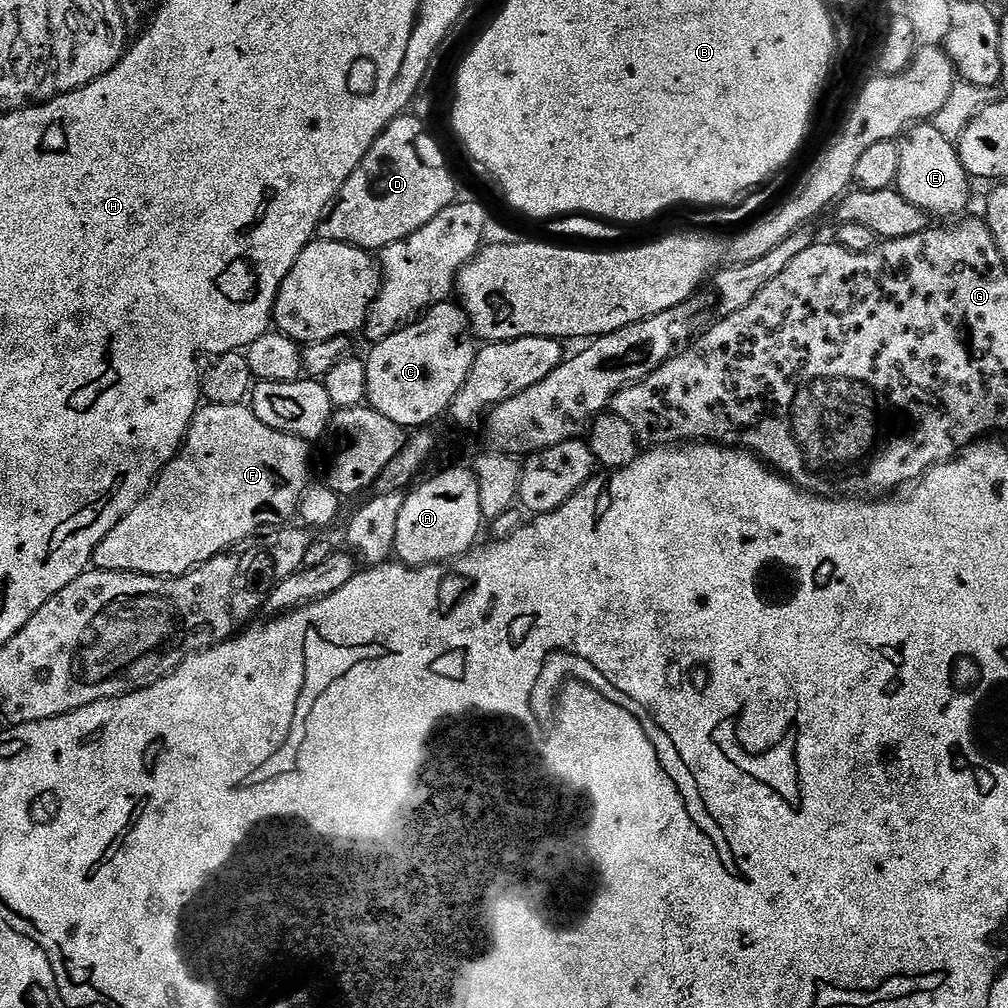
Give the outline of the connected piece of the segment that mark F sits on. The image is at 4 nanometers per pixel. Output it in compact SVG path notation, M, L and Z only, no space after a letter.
M205 403L188 428L183 445L176 457L156 477L156 483L102 538L94 550L92 564L102 572L137 572L143 576L184 576L210 562L210 558L243 545L247 536L267 524L280 526L300 510L300 500L308 489L309 445L298 436L279 432L256 417L244 404L222 406Z

